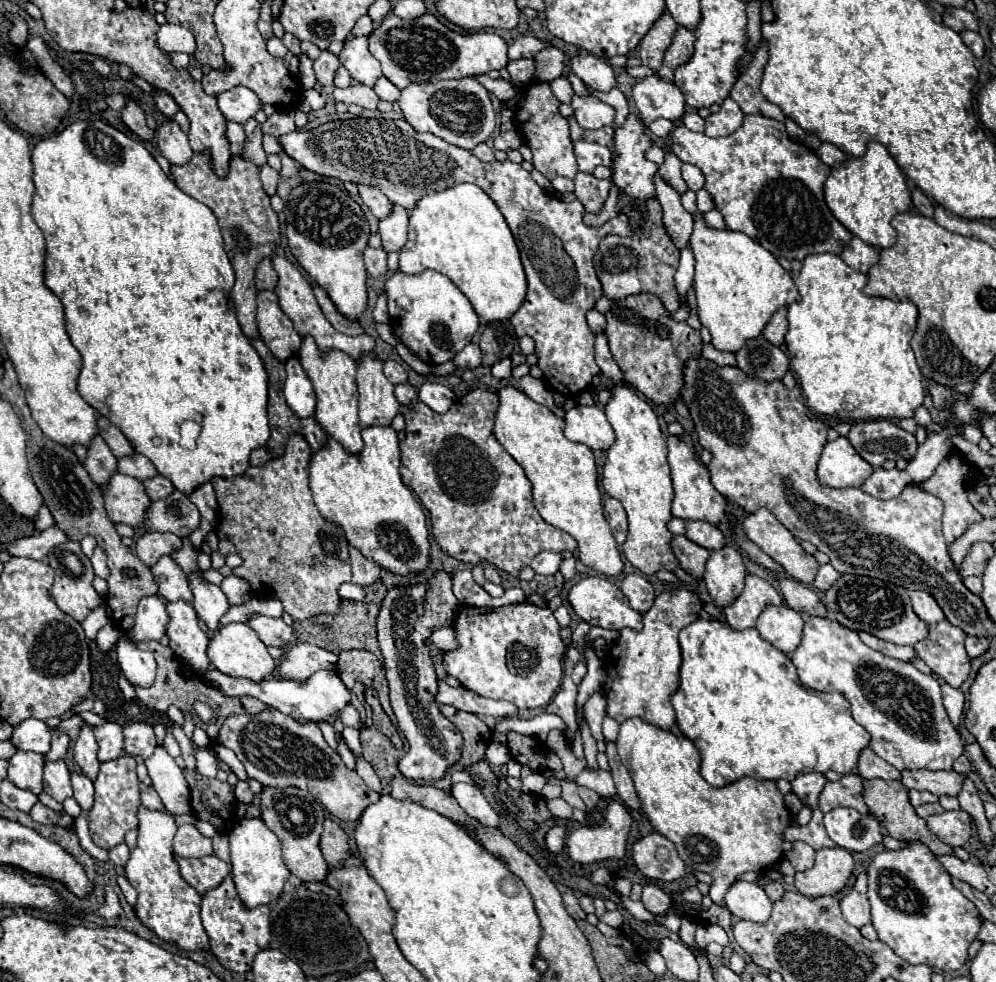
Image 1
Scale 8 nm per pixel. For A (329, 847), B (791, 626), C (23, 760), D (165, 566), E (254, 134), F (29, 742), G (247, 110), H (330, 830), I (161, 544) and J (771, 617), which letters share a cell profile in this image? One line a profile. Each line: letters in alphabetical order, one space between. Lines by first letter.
A H
B J
C
D
E
F
G
I

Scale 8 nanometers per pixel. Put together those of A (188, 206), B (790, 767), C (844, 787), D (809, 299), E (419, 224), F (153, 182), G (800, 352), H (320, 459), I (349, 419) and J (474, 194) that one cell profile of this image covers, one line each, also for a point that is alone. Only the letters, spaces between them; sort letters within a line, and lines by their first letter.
A F
B
C
D G
E J
H
I

